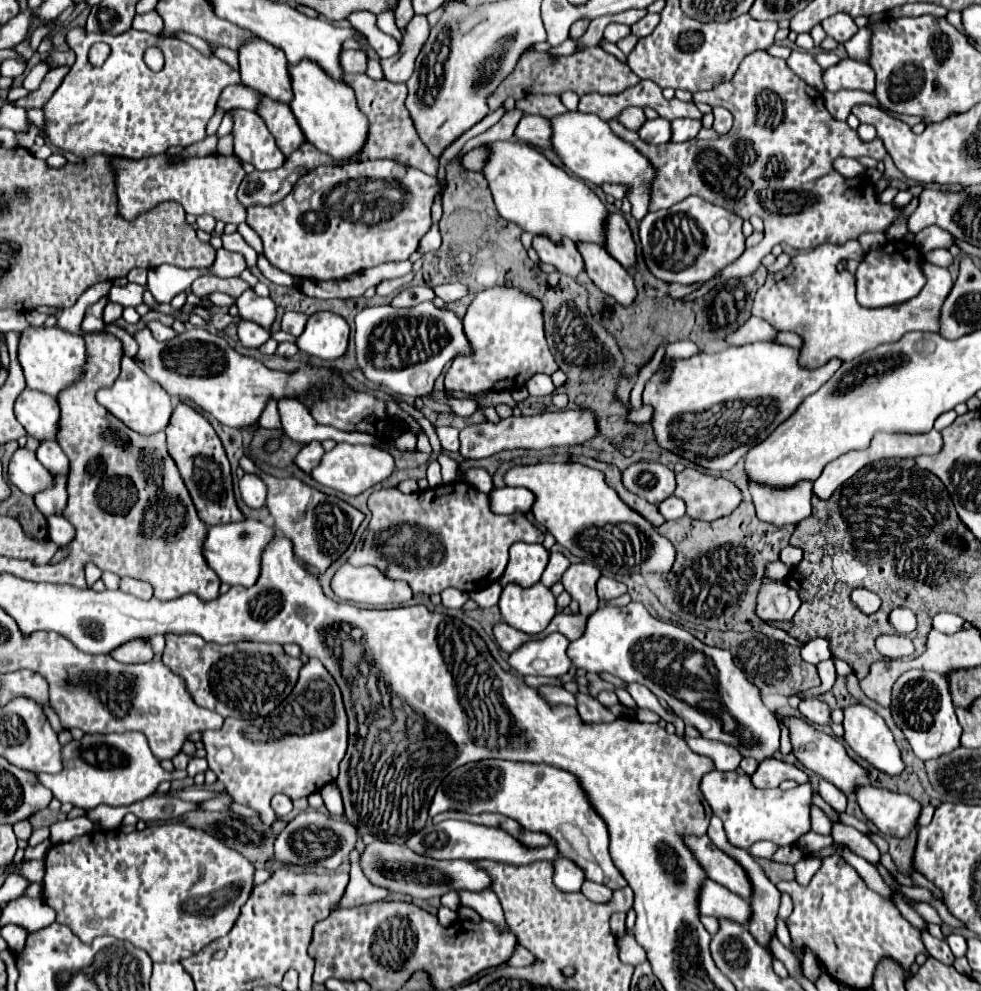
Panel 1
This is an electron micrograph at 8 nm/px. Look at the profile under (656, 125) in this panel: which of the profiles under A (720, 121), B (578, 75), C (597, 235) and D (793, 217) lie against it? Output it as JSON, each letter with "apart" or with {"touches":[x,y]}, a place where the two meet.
{"A":"apart","B":"apart","C":"apart","D":{"touches":[650,142]}}

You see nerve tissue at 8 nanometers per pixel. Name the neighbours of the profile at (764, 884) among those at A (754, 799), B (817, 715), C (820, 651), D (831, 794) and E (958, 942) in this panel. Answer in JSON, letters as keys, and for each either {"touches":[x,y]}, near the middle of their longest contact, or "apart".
{"A":{"touches":[727,836]},"B":"apart","C":"apart","D":"apart","E":"apart"}

